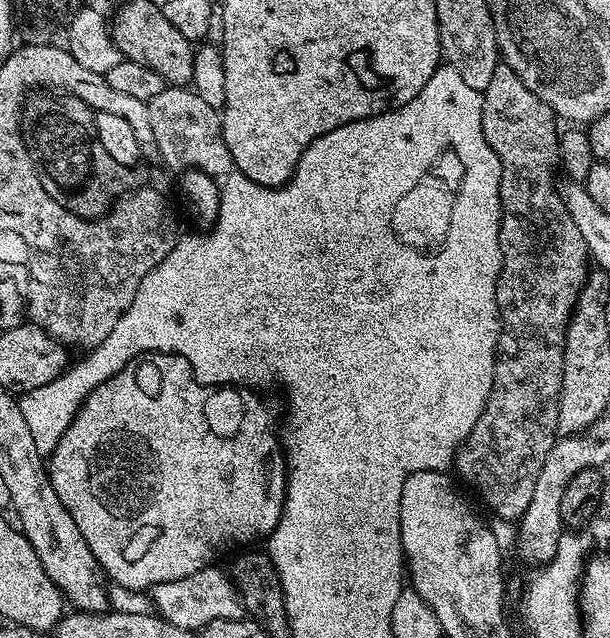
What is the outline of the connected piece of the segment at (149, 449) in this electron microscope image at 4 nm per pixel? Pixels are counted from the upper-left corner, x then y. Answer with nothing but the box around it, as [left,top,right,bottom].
[46,353,286,592]

